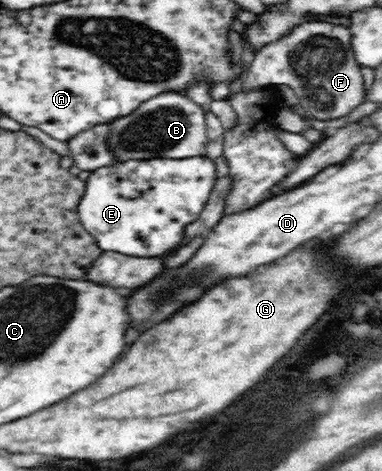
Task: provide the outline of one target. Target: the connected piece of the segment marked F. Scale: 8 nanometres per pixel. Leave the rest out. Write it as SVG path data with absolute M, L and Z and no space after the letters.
M308 21L296 25L289 33L257 51L242 88L255 89L257 85L269 83L288 85L295 92L303 111L307 111L307 103L317 103L319 107L327 107L325 119L345 117L365 98L362 67L351 49L351 37L347 26L334 25L332 21Z

